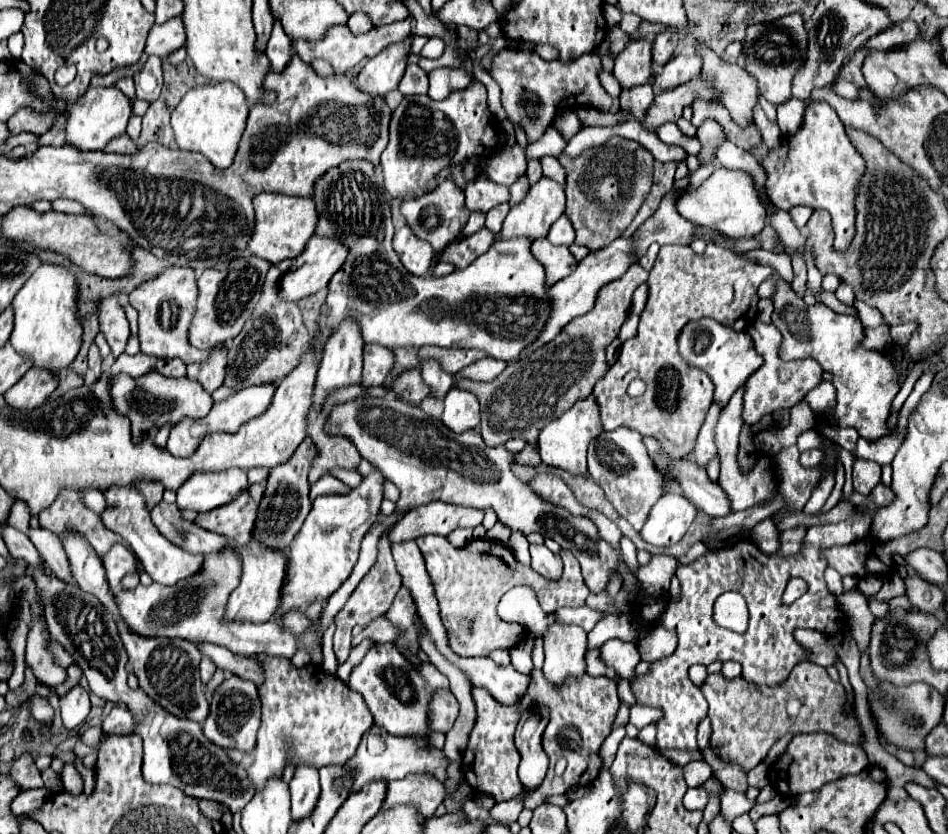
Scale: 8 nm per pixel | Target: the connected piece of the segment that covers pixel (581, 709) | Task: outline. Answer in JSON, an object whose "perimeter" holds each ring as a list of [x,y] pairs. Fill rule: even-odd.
{"perimeter":[[[533,669],[529,673],[531,683],[525,695],[525,703],[543,703],[551,711],[551,721],[543,733],[543,749],[549,757],[549,771],[545,781],[535,789],[535,793],[529,793],[525,799],[525,807],[535,809],[543,803],[547,795],[563,795],[575,785],[589,785],[593,779],[597,779],[599,769],[601,769],[601,757],[599,749],[607,735],[611,733],[617,709],[619,709],[619,697],[617,697],[617,683],[607,679],[607,677],[575,677],[567,679],[563,687],[555,687],[549,681],[545,681],[541,669]],[[559,757],[567,759],[567,769],[561,777],[553,773],[553,767]]]}

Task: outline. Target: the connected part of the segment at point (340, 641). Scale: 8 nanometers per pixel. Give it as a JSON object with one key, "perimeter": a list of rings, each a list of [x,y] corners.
{"perimeter":[[[385,533],[381,539],[379,539],[379,555],[377,555],[377,561],[375,565],[369,569],[369,573],[361,579],[359,587],[353,591],[353,595],[347,599],[345,607],[335,615],[335,625],[337,625],[337,631],[335,631],[335,645],[337,645],[337,661],[339,663],[345,663],[347,657],[349,657],[349,651],[351,651],[351,629],[355,625],[361,625],[365,627],[369,621],[371,621],[371,615],[381,615],[385,613],[399,587],[401,587],[401,575],[397,573],[395,569],[395,561],[391,557],[391,545],[389,545],[389,539],[387,539],[389,533]]]}

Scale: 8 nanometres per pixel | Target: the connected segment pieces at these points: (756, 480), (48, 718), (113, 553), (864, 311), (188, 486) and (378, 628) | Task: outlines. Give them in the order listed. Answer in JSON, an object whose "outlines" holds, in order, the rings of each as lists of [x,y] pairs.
{"outlines":[[[[715,429],[715,443],[717,443],[717,453],[719,453],[719,465],[721,465],[721,475],[719,475],[719,487],[725,491],[731,511],[743,511],[747,507],[753,507],[757,503],[763,503],[771,497],[773,489],[775,489],[775,477],[773,477],[773,469],[771,469],[771,459],[767,457],[759,457],[755,471],[743,475],[737,467],[737,459],[735,459],[735,451],[737,451],[737,443],[739,443],[739,429],[729,433],[729,429]]],[[[33,695],[31,703],[29,703],[29,713],[35,721],[39,721],[41,725],[53,725],[53,707],[49,705],[49,701],[45,697]]],[[[115,545],[107,555],[103,555],[103,567],[109,589],[115,593],[121,589],[121,577],[127,573],[135,573],[135,557],[125,547]]],[[[855,300],[853,303],[857,311],[857,317],[864,327],[877,327],[885,323],[883,316],[875,308],[871,308],[862,301]]],[[[197,471],[177,491],[177,507],[205,513],[231,503],[241,491],[247,491],[247,471]]],[[[381,615],[381,617],[375,617],[375,619],[361,631],[359,641],[369,639],[369,641],[373,641],[373,643],[395,643],[397,633],[399,633],[399,629],[397,629],[393,623],[389,623],[385,615]]]]}

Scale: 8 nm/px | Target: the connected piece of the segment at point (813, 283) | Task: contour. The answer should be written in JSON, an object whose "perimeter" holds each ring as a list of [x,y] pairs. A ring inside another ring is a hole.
{"perimeter":[[[805,249],[805,261],[807,261],[807,285],[811,291],[819,291],[823,275],[819,275],[819,271],[815,269],[815,259],[807,249]]]}

